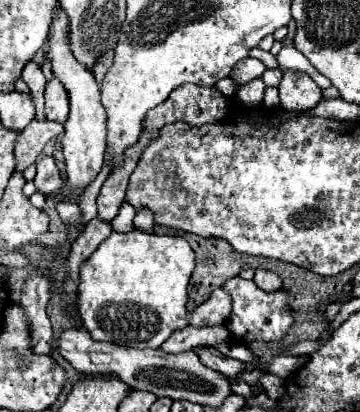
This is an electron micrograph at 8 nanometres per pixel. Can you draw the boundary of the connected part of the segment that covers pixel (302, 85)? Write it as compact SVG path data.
M287 70L283 72L283 80L279 84L279 98L283 110L307 112L309 108L315 108L321 102L323 94L311 76L303 72Z

